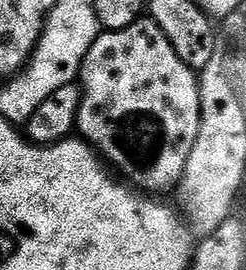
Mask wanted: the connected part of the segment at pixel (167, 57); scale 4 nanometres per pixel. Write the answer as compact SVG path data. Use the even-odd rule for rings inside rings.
M148 18L139 19L123 30L102 31L91 50L87 50L87 58L83 58L79 83L81 105L76 131L80 139L97 149L110 169L120 173L134 189L145 194L172 193L181 182L187 158L199 135L200 82L198 73L175 54L171 42L167 42L167 34Z

